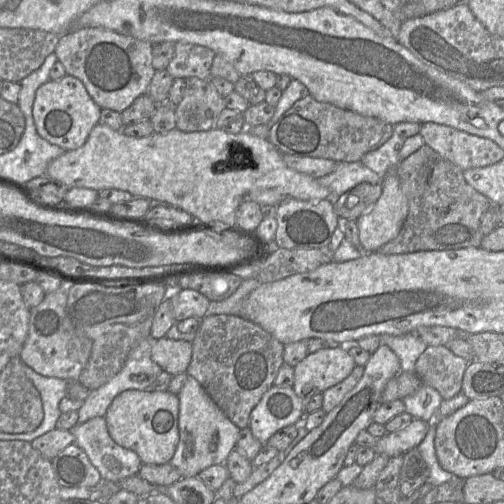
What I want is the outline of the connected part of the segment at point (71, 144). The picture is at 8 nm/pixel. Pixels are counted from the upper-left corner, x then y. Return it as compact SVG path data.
M66 74L58 80L49 79L39 86L32 112L38 134L48 142L70 151L86 142L91 130L100 121L101 107L78 78Z

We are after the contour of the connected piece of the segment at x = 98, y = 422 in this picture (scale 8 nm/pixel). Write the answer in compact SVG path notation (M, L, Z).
M94 417L70 430L75 444L85 451L102 481L119 482L137 475L142 462L134 451L113 441L105 417Z

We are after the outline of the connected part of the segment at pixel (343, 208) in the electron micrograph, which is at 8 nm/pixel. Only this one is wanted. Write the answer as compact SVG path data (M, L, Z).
M362 182L333 199L333 207L337 216L342 220L356 221L369 211L382 193L381 183Z

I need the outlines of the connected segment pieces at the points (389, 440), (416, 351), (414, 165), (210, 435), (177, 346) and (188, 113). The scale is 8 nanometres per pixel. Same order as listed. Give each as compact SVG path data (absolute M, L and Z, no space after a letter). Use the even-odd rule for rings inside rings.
M414 419L407 426L393 432L387 432L378 438L373 450L376 454L384 454L389 457L403 455L406 451L417 448L428 430L428 421Z
M416 333L400 336L380 335L380 343L390 347L400 360L402 372L415 373L415 363L418 357L427 349L427 344Z
M424 144L400 161L396 173L408 200L408 215L397 237L379 252L393 255L480 246L484 237L480 230L481 217L494 205L466 182L462 169Z
M187 375L177 396L179 442L169 463L179 470L182 478L189 478L197 476L209 466L224 464L235 448L240 428L225 415L194 377Z
M161 337L153 340L151 358L172 376L184 373L192 358L192 343Z
M185 79L185 92L175 106L176 128L185 132L208 131L216 128L225 100L209 79Z

